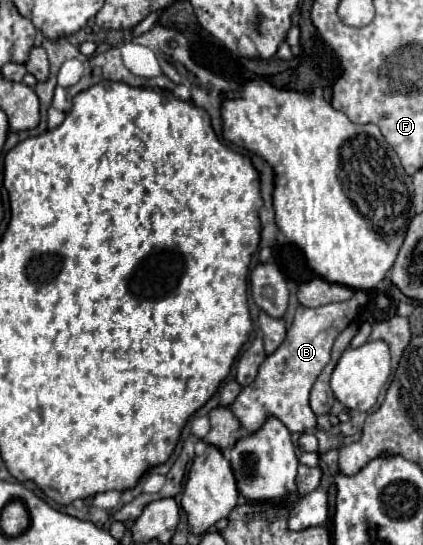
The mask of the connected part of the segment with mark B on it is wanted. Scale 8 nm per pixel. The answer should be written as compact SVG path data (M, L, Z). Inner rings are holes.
M355 291L355 295L343 303L329 303L315 309L303 305L297 307L293 325L289 327L283 345L261 363L257 379L251 385L243 387L243 391L231 405L233 415L241 421L241 427L245 427L247 433L255 433L257 429L261 429L267 417L277 417L291 433L305 433L317 427L317 417L309 407L309 391L321 369L331 359L333 341L349 323L357 319L367 303L367 291Z

